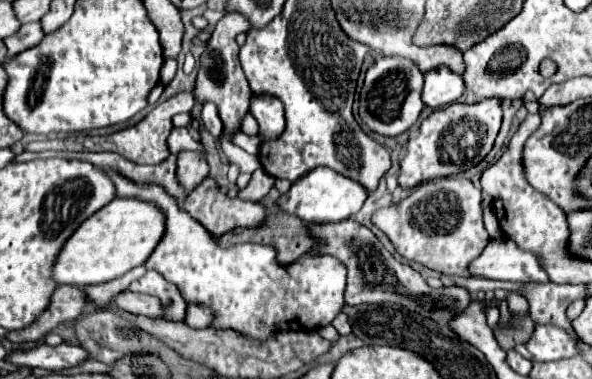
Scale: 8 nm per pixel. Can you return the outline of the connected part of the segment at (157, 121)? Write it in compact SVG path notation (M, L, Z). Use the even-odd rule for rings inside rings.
M178 93L176 97L164 101L162 105L156 105L140 123L116 131L112 135L104 135L104 137L86 137L86 135L76 135L76 137L66 137L66 139L50 139L50 141L34 141L26 145L26 151L46 151L46 149L58 149L58 151L114 151L122 157L126 157L128 161L134 163L142 163L142 165L154 165L154 163L162 163L170 151L166 145L166 139L172 131L172 117L178 113L186 113L190 111L194 105L192 95L190 93Z

